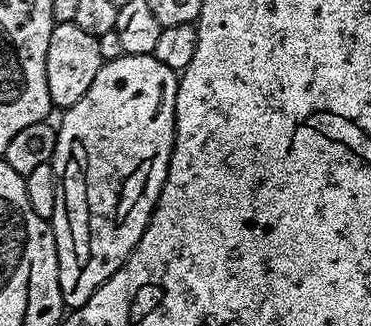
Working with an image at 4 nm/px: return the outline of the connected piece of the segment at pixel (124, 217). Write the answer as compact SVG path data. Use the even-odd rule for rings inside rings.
M122 55L113 60L105 60L103 69L97 74L96 80L90 82L90 90L87 96L83 96L80 99L79 104L75 104L71 110L65 111L64 116L64 129L61 127L56 133L56 149L52 155L52 169L56 175L56 201L54 202L54 214L51 218L52 233L56 236L56 253L58 254L58 282L60 283L60 289L64 295L64 303L69 309L80 308L82 305L91 298L95 292L109 280L121 266L128 261L128 255L136 248L136 243L142 238L142 234L146 230L146 226L150 222L152 212L156 208L156 200L160 197L160 186L164 182L164 172L162 170L167 169L170 158L172 157L172 147L174 146L174 138L176 137L176 95L178 94L178 86L180 81L178 79L178 73L174 70L170 70L170 66L162 66L162 62L158 62L158 58L154 55L150 56L130 56Z

